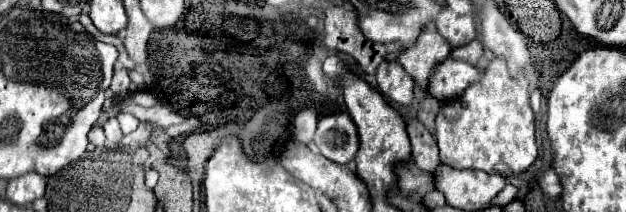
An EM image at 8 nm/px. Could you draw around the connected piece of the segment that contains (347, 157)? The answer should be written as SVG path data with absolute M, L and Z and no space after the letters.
M346 112L320 118L314 142L320 148L320 154L324 154L328 160L334 160L336 164L352 162L360 148L358 128Z

